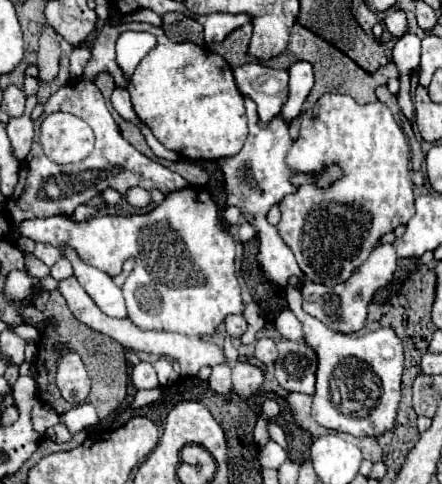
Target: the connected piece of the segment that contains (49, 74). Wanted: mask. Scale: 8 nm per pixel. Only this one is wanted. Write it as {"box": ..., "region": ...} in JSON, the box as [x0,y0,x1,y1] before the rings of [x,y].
{"box":[37,26,59,82],"region":[[[47,26],[39,38],[37,68],[41,82],[51,82],[59,72],[59,40],[51,26]]]}

